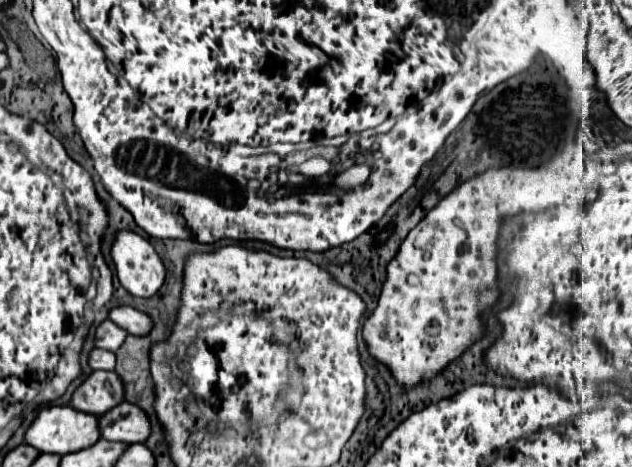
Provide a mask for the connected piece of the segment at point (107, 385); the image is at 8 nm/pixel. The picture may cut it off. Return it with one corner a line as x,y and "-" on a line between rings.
94,371
72,397
72,407
92,415
104,415
124,401
122,379
114,371

